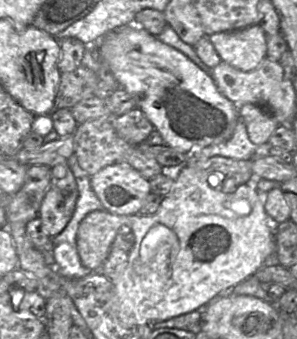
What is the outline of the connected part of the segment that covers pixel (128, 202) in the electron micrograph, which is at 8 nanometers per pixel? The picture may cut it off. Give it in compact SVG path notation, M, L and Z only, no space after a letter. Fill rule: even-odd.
M127 163L106 166L90 177L91 187L104 208L117 215L138 214L151 192L149 180Z

